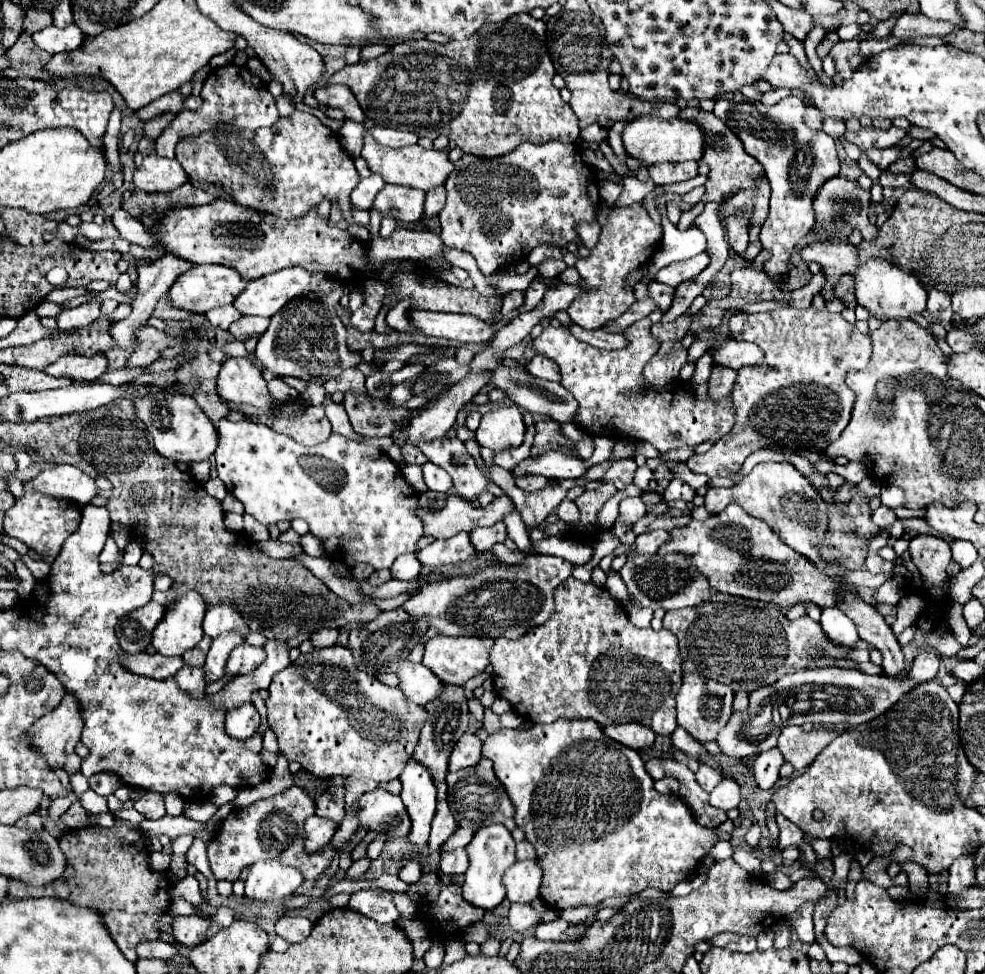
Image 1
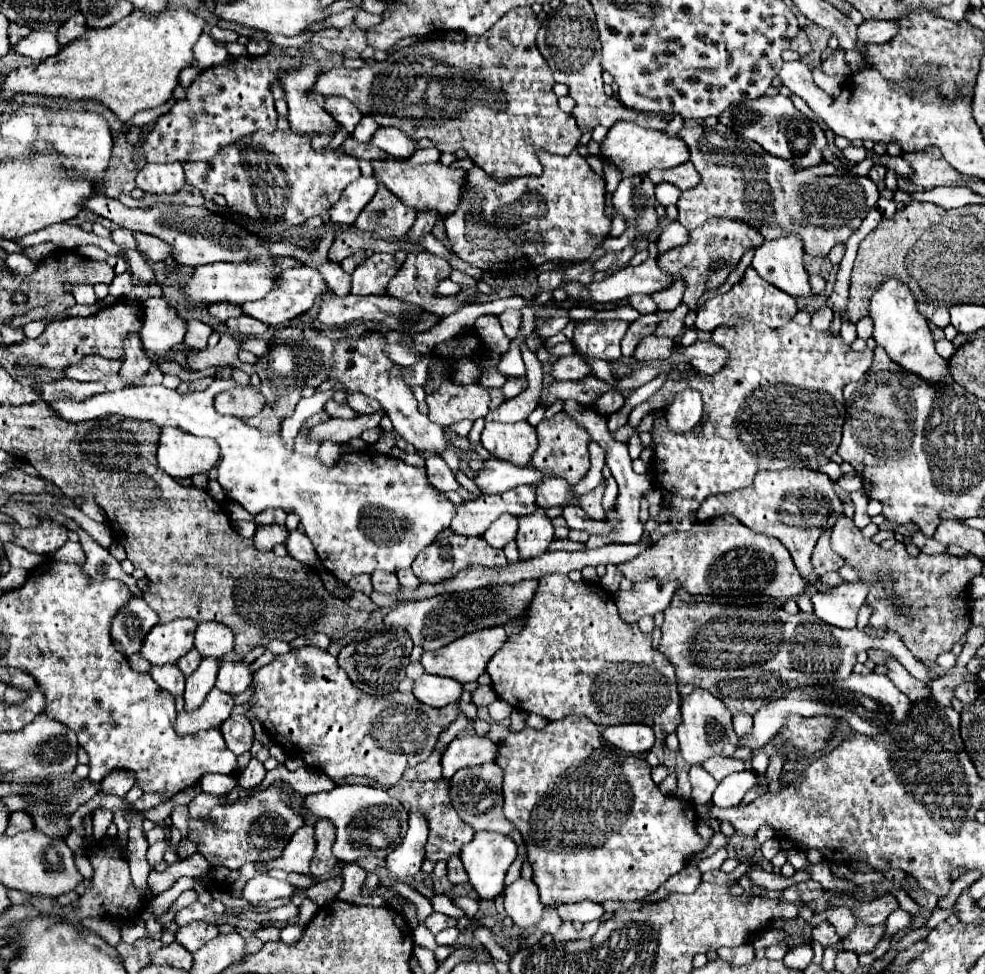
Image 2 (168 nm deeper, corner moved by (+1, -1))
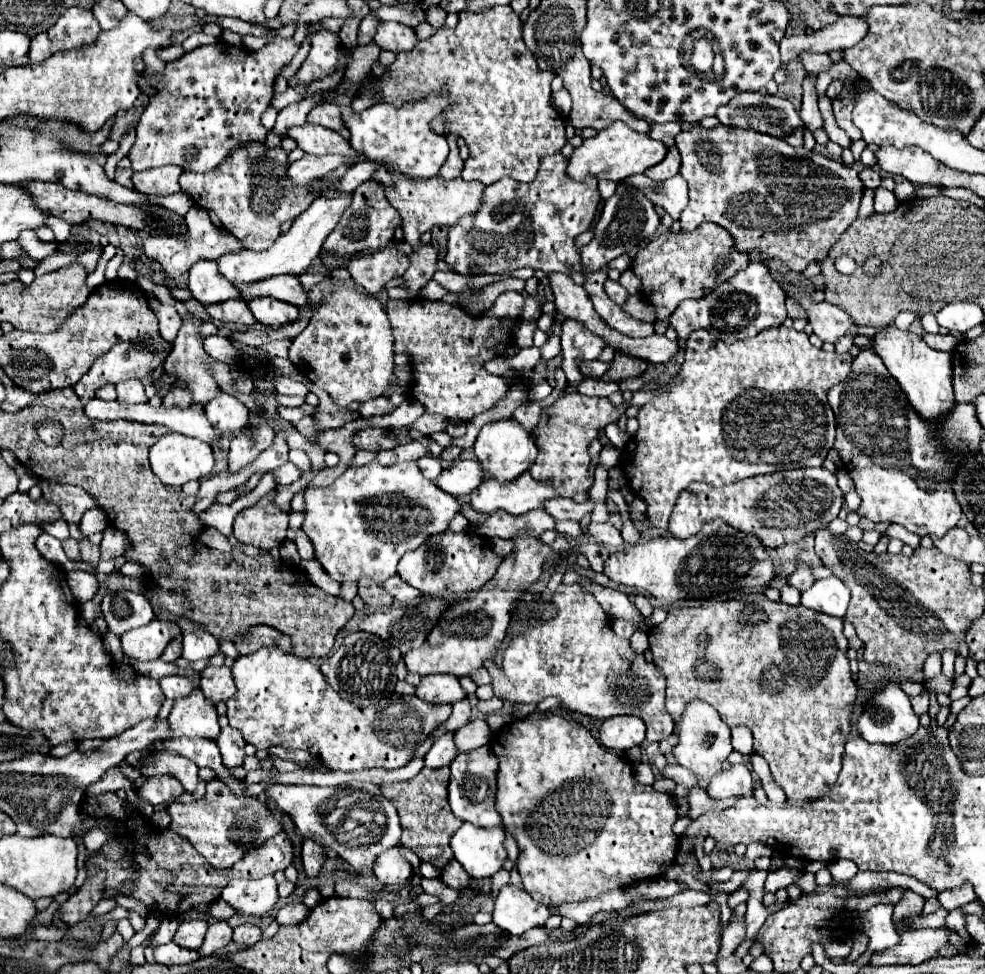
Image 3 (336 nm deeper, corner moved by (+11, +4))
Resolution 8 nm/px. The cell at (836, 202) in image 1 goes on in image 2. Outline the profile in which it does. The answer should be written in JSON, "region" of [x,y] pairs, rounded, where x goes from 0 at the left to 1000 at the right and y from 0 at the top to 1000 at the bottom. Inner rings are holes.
{"region":[[[731,126],[725,130],[694,128],[688,139],[696,145],[701,165],[713,182],[705,194],[692,196],[688,204],[688,227],[698,237],[723,221],[753,225],[768,233],[776,245],[806,237],[814,243],[818,260],[837,264],[873,233],[893,202],[883,182],[853,176],[843,167],[808,176],[800,165],[780,159],[772,149]]]}

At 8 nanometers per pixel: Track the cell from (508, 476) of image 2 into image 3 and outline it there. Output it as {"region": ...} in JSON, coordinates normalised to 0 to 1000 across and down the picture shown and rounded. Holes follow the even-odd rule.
{"region":[[[461,472],[451,478],[449,489],[445,489],[441,497],[459,509],[471,509],[485,501],[489,493],[491,485],[485,472]]]}

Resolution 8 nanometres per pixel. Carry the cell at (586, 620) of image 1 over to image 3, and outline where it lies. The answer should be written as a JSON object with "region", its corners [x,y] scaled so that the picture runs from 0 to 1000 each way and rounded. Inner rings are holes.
{"region":[[[569,600],[560,618],[566,630],[548,645],[524,653],[512,669],[510,688],[502,680],[493,680],[504,715],[522,723],[546,723],[556,715],[566,715],[573,727],[601,737],[621,737],[625,733],[652,737],[660,752],[658,762],[678,758],[684,752],[684,741],[674,727],[676,698],[672,690],[656,680],[652,671],[644,671],[638,657],[623,651],[615,628],[587,600]]]}

